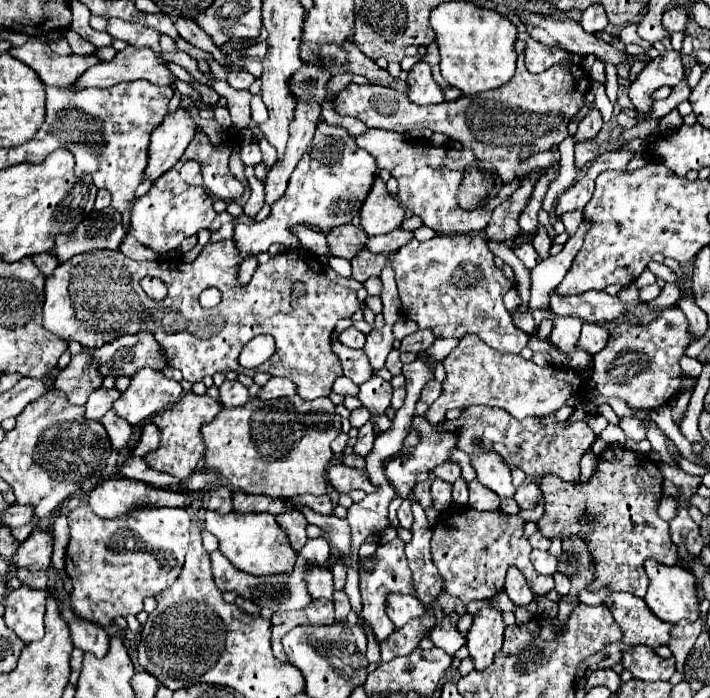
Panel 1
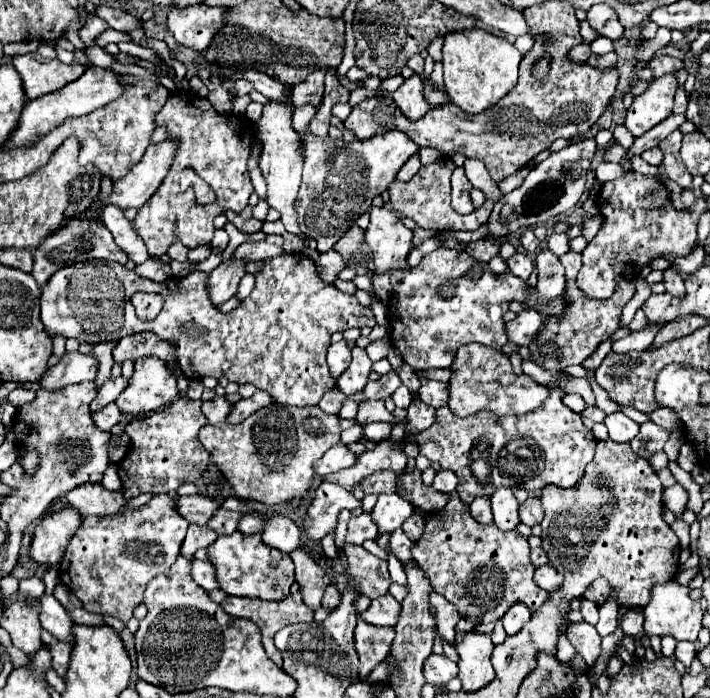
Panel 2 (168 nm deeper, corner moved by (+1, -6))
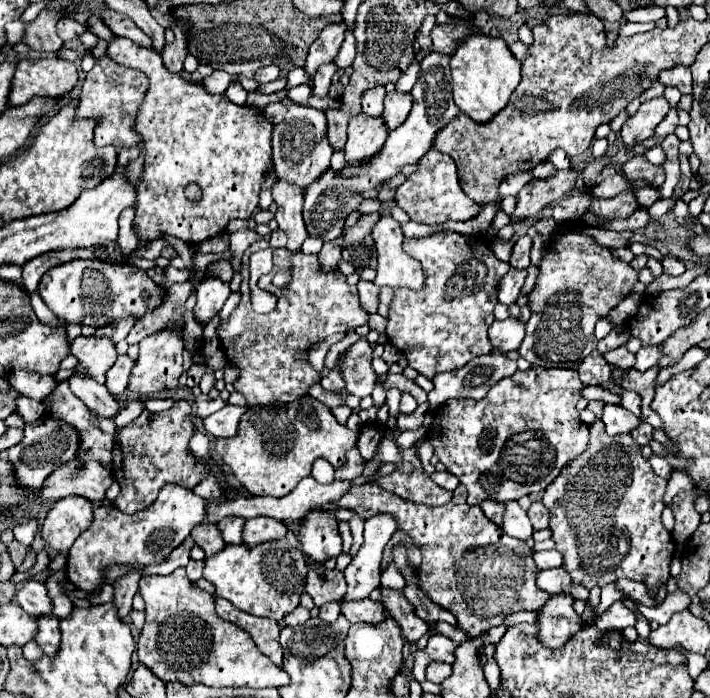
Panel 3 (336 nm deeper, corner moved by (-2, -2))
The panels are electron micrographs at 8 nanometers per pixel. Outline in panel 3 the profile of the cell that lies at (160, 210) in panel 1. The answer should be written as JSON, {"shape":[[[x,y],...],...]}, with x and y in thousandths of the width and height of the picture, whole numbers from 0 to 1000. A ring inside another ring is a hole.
{"shape":[[[162,54],[162,57],[156,57],[151,74],[154,74],[154,83],[156,83],[156,86],[162,86],[162,89],[168,89],[168,92],[173,92],[173,95],[182,95],[182,97],[196,97],[199,103],[204,103],[204,106],[210,109],[210,132],[207,132],[207,140],[204,140],[204,146],[201,146],[201,152],[199,152],[199,158],[196,158],[196,166],[193,166],[193,186],[196,186],[199,195],[201,195],[201,212],[204,212],[207,223],[204,223],[204,241],[201,241],[201,249],[199,249],[199,261],[196,261],[196,266],[193,266],[193,292],[190,292],[193,307],[190,307],[190,318],[187,318],[187,324],[190,324],[190,338],[193,338],[199,347],[213,347],[213,344],[221,344],[221,341],[227,341],[227,338],[246,338],[246,341],[261,344],[263,350],[280,350],[280,347],[286,347],[286,344],[292,344],[292,341],[300,341],[300,338],[311,335],[311,332],[320,327],[320,318],[323,318],[323,315],[328,315],[328,312],[351,312],[351,309],[359,304],[362,292],[365,292],[365,272],[368,272],[370,249],[379,246],[383,239],[382,195],[385,178],[370,166],[370,160],[365,160],[362,155],[351,155],[351,152],[334,152],[334,149],[323,146],[314,135],[294,135],[294,132],[286,126],[286,120],[266,120],[266,117],[261,117],[252,106],[241,106],[241,103],[232,97],[230,83],[227,83],[224,74],[210,72],[210,69],[201,69],[201,66],[193,66],[190,60],[185,60],[185,57],[179,57],[179,54]],[[269,261],[280,264],[283,272],[286,272],[286,284],[283,284],[280,289],[266,289],[266,287],[261,284],[261,275],[258,275],[258,272],[261,272],[261,266],[269,264]]]}

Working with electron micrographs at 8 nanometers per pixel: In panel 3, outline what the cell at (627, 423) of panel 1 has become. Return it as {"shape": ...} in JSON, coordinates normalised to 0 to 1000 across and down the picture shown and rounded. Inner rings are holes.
{"shape":[[[852,579],[852,587],[849,587],[846,602],[852,605],[852,613],[855,613],[855,622],[858,625],[886,622],[903,605],[897,596],[892,596],[886,587],[880,587],[872,579]]]}

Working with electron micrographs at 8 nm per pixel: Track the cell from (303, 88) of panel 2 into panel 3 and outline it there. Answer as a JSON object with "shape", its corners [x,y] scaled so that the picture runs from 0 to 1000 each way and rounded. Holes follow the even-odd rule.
{"shape":[[[463,34],[452,43],[449,54],[438,63],[435,69],[435,80],[430,86],[430,103],[435,106],[435,115],[444,112],[446,97],[458,89],[469,89],[469,83],[475,80],[480,60],[483,60],[483,49],[486,49],[486,34]]]}

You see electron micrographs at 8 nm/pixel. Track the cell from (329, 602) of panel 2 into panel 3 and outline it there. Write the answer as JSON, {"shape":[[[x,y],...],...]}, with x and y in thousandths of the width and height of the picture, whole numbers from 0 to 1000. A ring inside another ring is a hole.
{"shape":[[[461,862],[452,868],[452,880],[449,885],[458,891],[472,891],[477,883],[477,862]]]}

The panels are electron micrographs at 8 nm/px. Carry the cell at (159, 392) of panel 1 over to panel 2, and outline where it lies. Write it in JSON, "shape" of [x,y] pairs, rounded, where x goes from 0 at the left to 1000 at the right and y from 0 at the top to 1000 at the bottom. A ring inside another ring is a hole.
{"shape":[[[203,510],[192,519],[189,539],[180,544],[180,556],[163,570],[163,579],[175,593],[197,596],[245,576],[248,567],[245,533],[223,510]]]}

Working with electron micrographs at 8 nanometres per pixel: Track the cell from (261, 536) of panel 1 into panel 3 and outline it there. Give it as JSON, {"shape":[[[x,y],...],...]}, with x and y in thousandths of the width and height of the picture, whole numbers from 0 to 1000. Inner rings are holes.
{"shape":[[[390,774],[362,779],[362,785],[345,785],[345,779],[320,779],[311,791],[289,799],[286,828],[300,834],[306,854],[323,860],[331,871],[396,888],[418,865],[421,854],[430,845],[432,805],[421,785],[399,785]]]}

